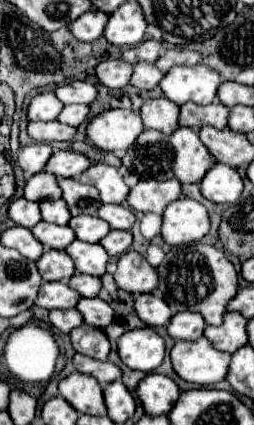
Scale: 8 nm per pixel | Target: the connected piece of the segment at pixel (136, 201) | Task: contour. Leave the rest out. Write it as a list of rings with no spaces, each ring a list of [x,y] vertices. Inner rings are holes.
[[[177,179],[169,181],[139,181],[127,195],[127,203],[133,211],[153,211],[161,215],[169,203],[181,197],[181,183]]]

